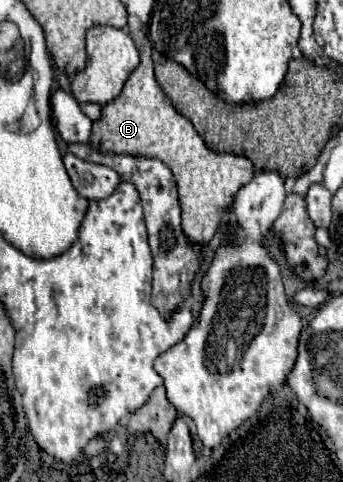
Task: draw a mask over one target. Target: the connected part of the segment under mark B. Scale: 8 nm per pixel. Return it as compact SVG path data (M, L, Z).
M133 16L129 20L129 34L139 50L141 62L125 82L121 94L103 106L101 120L93 122L90 144L104 154L129 154L163 160L173 172L179 188L179 204L183 210L181 228L193 244L205 246L227 216L237 190L253 178L253 164L245 156L219 154L205 146L193 124L173 108L159 88L153 76L151 42L147 40L147 32L141 30L139 20Z

